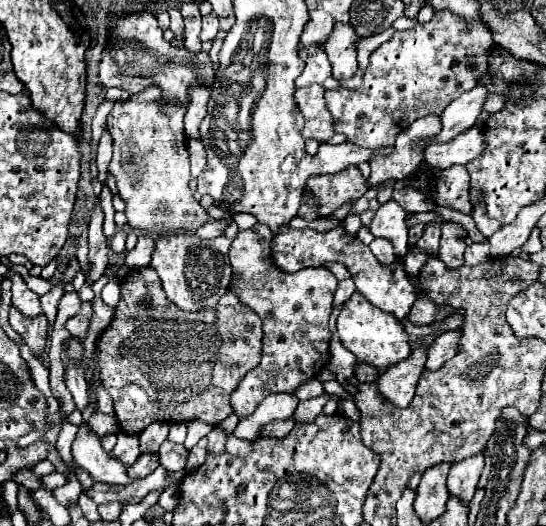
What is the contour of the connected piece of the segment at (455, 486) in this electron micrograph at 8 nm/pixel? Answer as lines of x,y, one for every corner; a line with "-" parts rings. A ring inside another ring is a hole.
477,452
461,462
453,462
451,470
449,470
449,480
447,480
447,488
453,496
461,496
461,500
465,500
465,504
471,502
475,488
477,488
477,480
483,472
485,466
485,454

